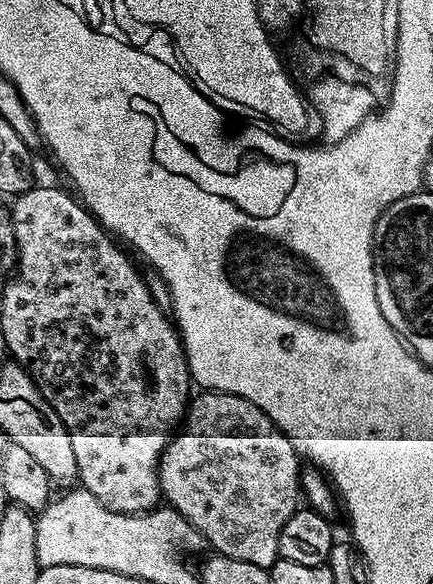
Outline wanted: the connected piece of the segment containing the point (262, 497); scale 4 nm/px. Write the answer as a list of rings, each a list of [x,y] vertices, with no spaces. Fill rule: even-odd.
[[[201,392],[190,401],[179,432],[161,450],[161,492],[164,501],[193,523],[216,553],[269,568],[279,557],[279,532],[283,532],[283,524],[291,520],[303,498],[300,461],[292,440],[251,400],[234,394]]]

